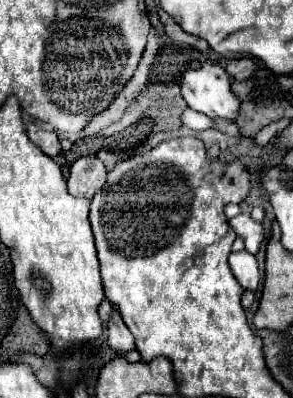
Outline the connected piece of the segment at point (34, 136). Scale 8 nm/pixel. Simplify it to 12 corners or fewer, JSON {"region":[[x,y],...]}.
{"region":[[35,122],[27,134],[47,156],[61,154],[55,132],[39,128]]}

